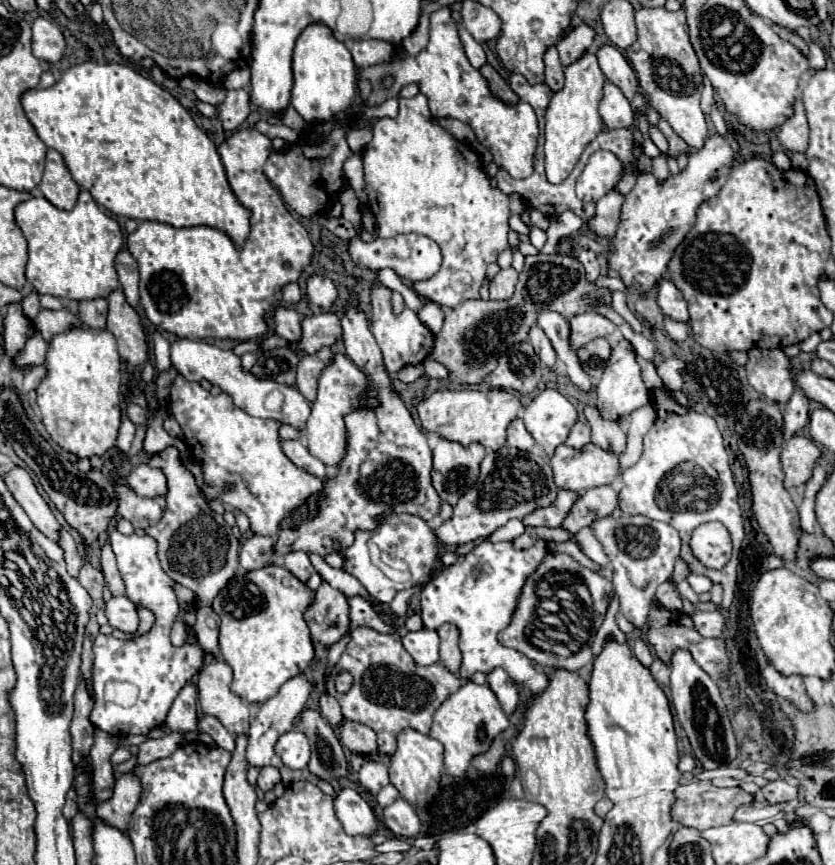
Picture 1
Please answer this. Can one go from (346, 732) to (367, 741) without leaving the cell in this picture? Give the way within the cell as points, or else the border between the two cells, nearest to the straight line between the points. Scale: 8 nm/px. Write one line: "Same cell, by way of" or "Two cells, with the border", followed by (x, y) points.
Same cell, by way of (360, 743)

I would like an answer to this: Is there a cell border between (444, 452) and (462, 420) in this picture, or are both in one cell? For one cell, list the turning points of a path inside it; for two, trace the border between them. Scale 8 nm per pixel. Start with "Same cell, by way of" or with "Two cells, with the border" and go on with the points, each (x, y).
Two cells, with the border (442, 438), (450, 439), (451, 441), (458, 441), (463, 445), (469, 445), (469, 443), (479, 442), (481, 443), (481, 445), (484, 445), (489, 451)

